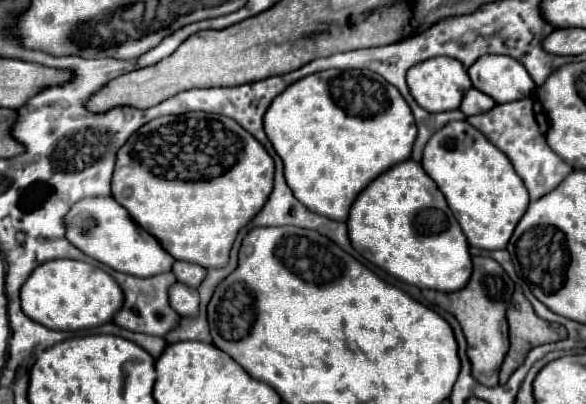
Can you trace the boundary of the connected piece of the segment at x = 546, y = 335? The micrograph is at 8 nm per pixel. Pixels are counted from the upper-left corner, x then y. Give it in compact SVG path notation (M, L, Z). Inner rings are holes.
M521 289L513 293L513 299L507 307L507 323L509 323L509 341L511 347L507 351L507 357L501 365L499 383L505 385L513 369L517 369L523 361L529 349L543 345L543 343L555 343L567 337L567 331L559 323L549 323L533 311L531 303L523 295Z

